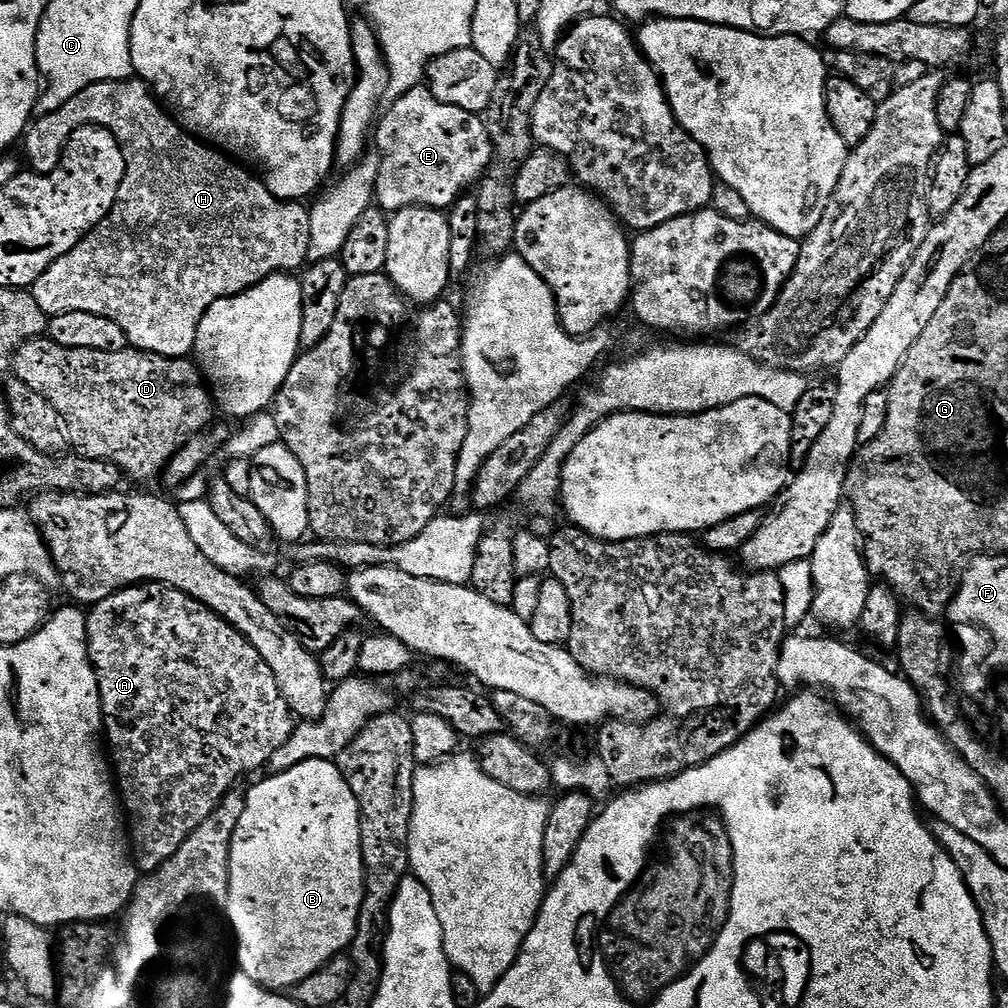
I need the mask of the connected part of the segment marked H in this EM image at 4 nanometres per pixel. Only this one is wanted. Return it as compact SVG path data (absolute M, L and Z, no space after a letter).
M139 78L91 84L74 94L70 102L58 106L58 110L45 116L37 115L22 137L27 167L51 169L54 154L61 151L62 138L72 136L76 128L87 124L103 124L114 134L124 155L126 170L120 197L106 218L66 255L59 256L32 285L33 298L49 318L74 310L102 314L102 318L110 318L110 322L122 326L122 334L126 334L131 347L159 356L184 358L195 349L198 322L202 322L202 314L206 314L214 302L245 292L268 276L292 274L305 267L309 245L313 242L309 209L303 203L280 200L270 194L263 179L259 175L251 176L243 163L188 135Z

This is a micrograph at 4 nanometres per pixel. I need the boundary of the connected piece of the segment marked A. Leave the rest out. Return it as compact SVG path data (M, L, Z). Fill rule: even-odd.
M145 582L134 584L130 588L123 588L110 598L91 605L87 613L88 618L88 657L92 660L92 668L96 672L96 685L100 691L100 710L104 713L103 735L106 737L107 747L110 749L110 760L114 765L114 776L118 781L118 795L122 801L123 811L126 813L126 827L130 833L130 847L137 869L141 873L153 872L162 862L166 862L214 814L220 805L220 799L233 791L247 772L255 768L264 768L268 759L290 738L294 727L294 717L288 708L286 698L278 690L278 682L274 682L274 674L270 666L260 661L258 650L246 642L238 630L234 630L218 614L214 614L206 606L202 606L194 598L182 594L182 590L170 587L169 584L154 584Z

